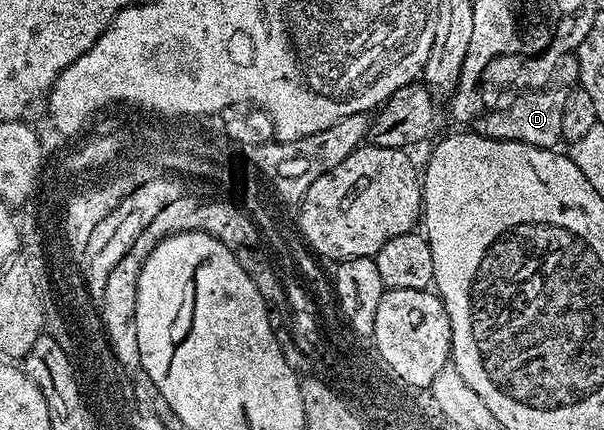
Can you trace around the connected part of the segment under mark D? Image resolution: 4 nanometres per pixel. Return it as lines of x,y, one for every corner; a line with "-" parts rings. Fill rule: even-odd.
568,54
559,60
558,69
553,77
553,83
538,90
527,90
512,102
508,108
496,106
484,111
475,117
473,121
474,131
485,138
494,140
512,140
538,148
554,149
555,143
563,140
561,134
561,114
565,110
565,98
569,86
574,85
579,79
578,55

